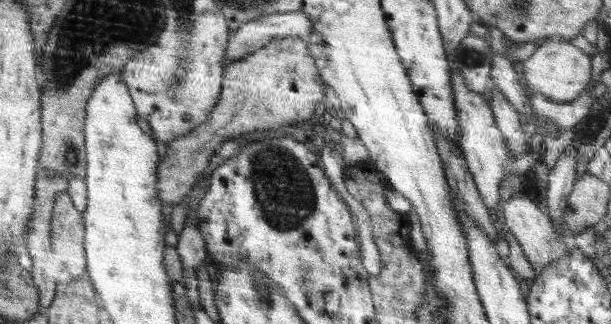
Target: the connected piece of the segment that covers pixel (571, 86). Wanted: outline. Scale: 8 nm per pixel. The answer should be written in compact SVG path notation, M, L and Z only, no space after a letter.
M547 40L520 63L525 82L531 92L542 94L553 102L571 102L591 82L591 57L572 45L569 40Z

